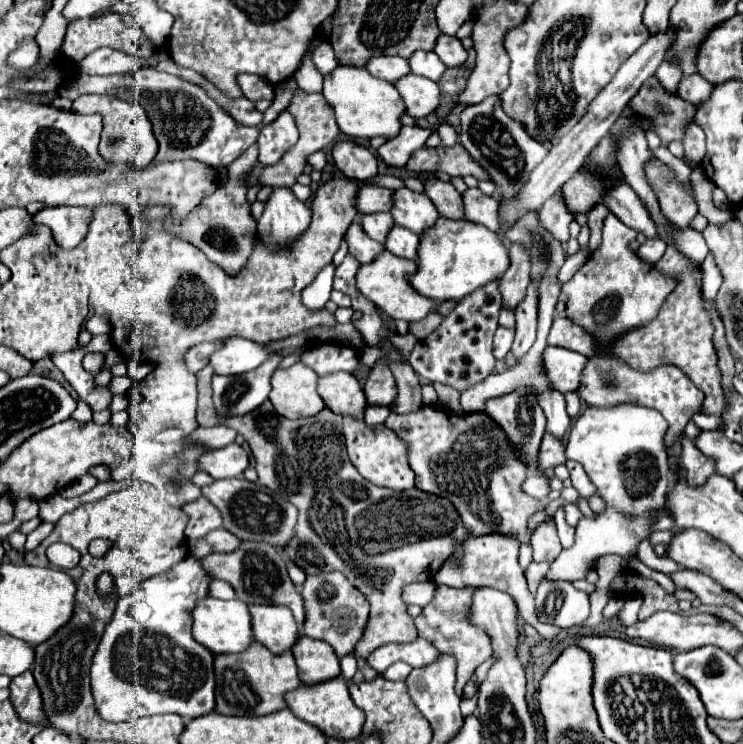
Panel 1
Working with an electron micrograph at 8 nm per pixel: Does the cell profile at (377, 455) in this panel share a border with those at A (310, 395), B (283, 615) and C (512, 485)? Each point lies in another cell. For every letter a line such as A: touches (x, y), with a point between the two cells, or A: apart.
A: apart
B: apart
C: touches (406, 451)

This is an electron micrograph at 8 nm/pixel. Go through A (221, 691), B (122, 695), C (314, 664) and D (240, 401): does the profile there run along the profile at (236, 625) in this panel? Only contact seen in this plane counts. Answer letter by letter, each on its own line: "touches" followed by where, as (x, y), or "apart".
A: touches (234, 652)
B: touches (191, 628)
C: apart
D: apart

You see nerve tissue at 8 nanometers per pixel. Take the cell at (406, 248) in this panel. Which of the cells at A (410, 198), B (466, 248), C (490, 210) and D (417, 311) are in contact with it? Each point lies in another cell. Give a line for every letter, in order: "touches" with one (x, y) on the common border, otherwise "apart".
A: touches (407, 228)
B: touches (417, 247)
C: apart
D: touches (400, 256)

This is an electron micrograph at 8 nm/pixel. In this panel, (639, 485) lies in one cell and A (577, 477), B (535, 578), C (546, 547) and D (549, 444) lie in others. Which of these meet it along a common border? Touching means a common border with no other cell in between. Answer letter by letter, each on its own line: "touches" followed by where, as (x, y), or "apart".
A: touches (586, 473)
B: touches (547, 570)
C: touches (557, 556)
D: touches (565, 450)

